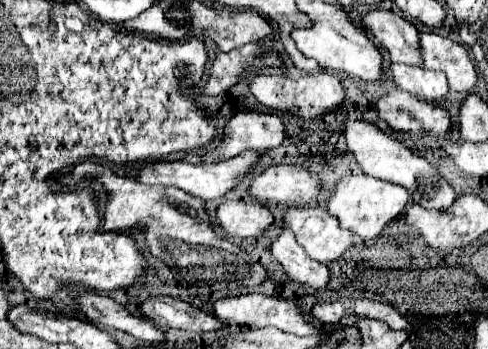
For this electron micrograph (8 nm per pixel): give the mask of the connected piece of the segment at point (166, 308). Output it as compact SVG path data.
M151 297L149 301L143 303L141 311L163 331L185 329L195 333L209 333L225 327L217 317L171 297Z

